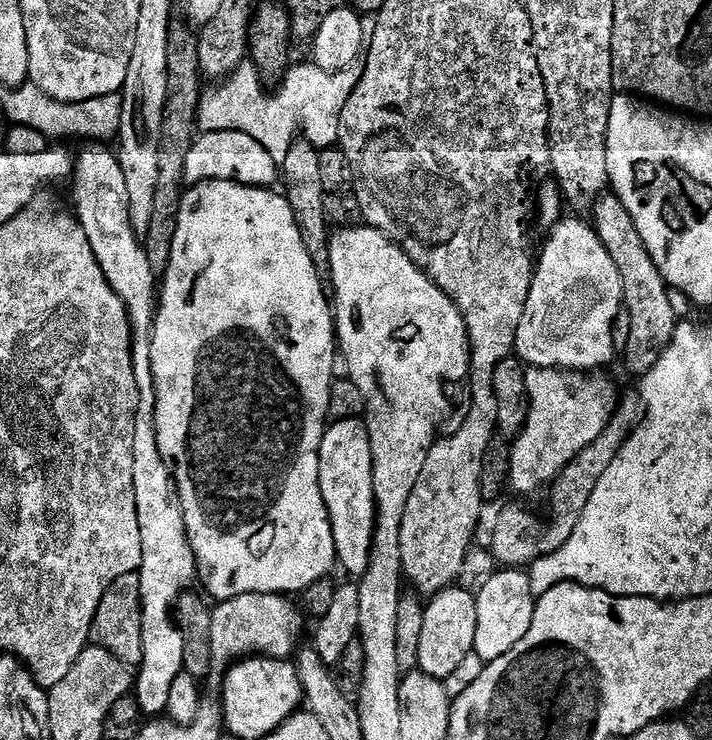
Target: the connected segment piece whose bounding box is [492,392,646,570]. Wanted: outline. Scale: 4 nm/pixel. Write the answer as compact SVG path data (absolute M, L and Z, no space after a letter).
M630 392L621 397L615 413L602 430L602 434L570 464L568 469L560 475L555 485L556 491L556 520L543 520L536 512L528 508L519 508L512 504L500 512L496 520L496 529L492 532L492 556L497 565L508 570L524 570L538 562L543 556L550 556L562 550L566 542L572 537L576 523L580 521L582 510L586 510L586 502L590 502L590 494L594 494L594 486L610 470L610 462L618 458L624 444L632 435L632 429L644 420L646 406L644 398L636 392Z

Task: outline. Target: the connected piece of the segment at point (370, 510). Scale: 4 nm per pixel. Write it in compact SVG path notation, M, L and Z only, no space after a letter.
M363 419L329 423L325 427L318 462L318 482L332 523L339 567L344 567L352 578L364 576L370 566L376 534L376 495L370 438Z

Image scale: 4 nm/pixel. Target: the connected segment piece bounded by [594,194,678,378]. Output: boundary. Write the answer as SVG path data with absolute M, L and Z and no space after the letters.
M615 194L601 197L594 209L595 216L596 237L602 242L602 246L606 246L610 258L614 258L618 274L622 274L624 305L630 314L630 340L627 348L623 349L622 360L624 356L629 370L634 375L644 378L660 361L662 354L668 349L672 335L676 332L678 317L676 308L672 305L673 293L662 278L654 258L650 258L642 242L642 234L638 234L638 226L634 226L634 218L630 218L630 210L622 206Z

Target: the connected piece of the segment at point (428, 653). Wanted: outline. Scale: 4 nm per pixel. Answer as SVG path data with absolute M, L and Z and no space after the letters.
M453 586L437 593L427 601L422 622L422 642L418 642L418 654L414 657L419 671L430 678L444 681L458 670L467 656L473 655L474 636L478 634L478 606L476 596L461 586Z

